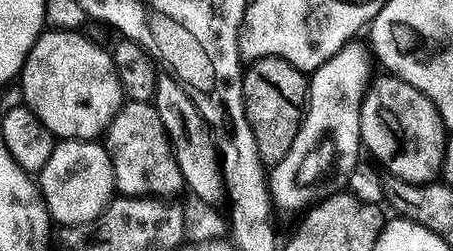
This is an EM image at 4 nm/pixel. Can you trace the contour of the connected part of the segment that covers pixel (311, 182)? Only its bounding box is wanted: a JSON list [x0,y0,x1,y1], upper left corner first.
[269,41,373,213]

